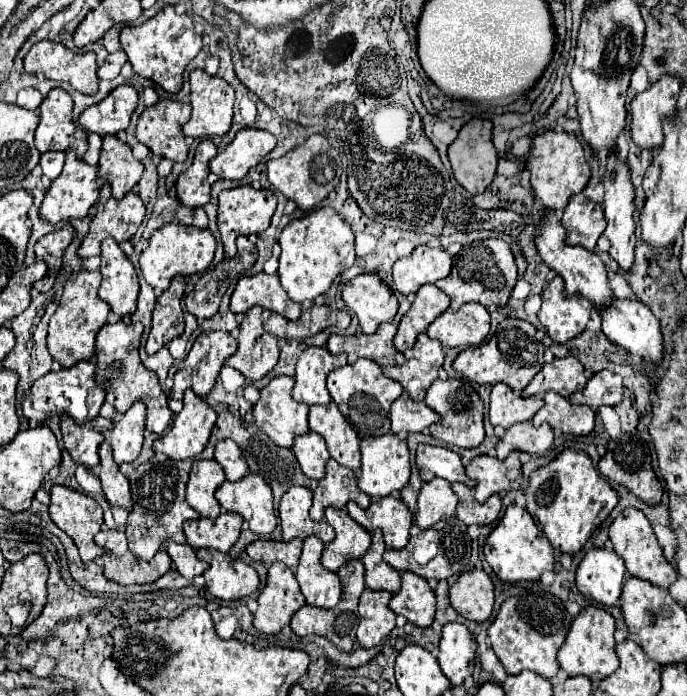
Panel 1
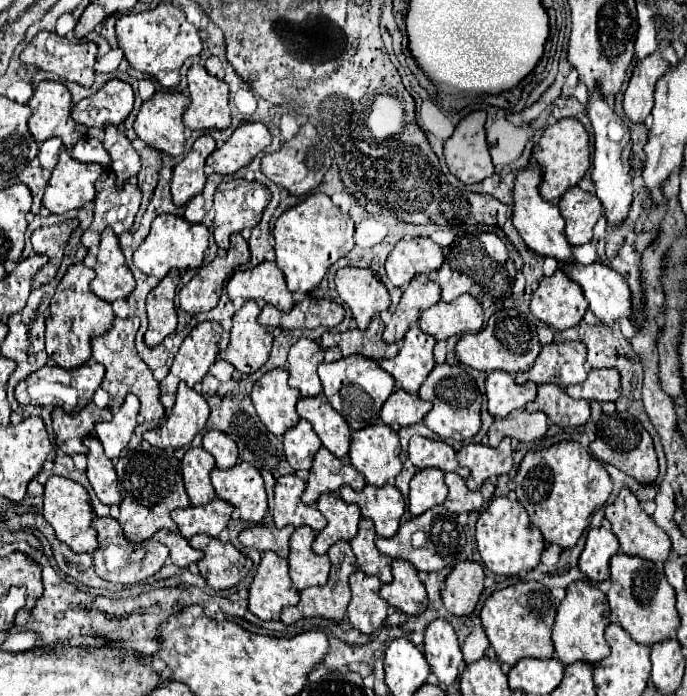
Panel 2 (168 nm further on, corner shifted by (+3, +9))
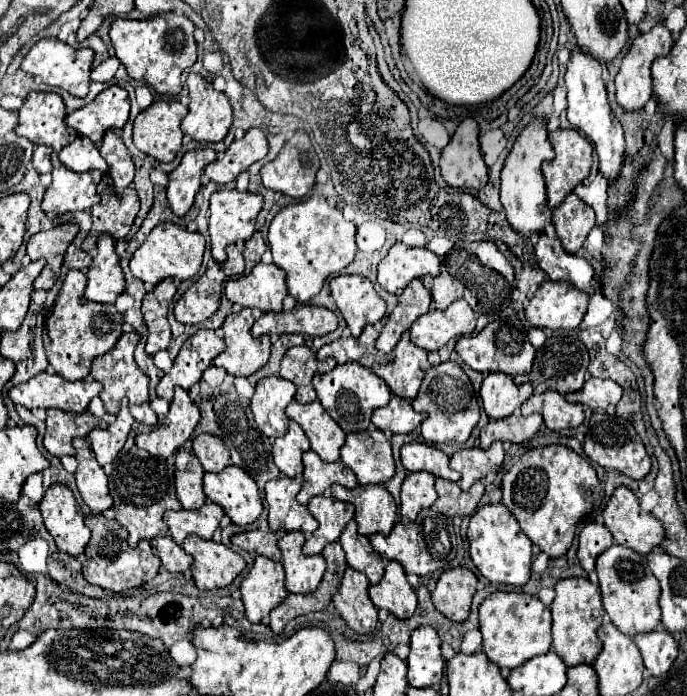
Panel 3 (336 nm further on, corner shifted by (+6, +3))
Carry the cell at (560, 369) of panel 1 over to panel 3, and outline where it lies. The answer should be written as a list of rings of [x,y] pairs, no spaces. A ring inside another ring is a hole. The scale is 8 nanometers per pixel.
[[[547,330],[545,344],[535,354],[535,364],[529,374],[529,384],[535,392],[555,390],[563,396],[569,392],[577,392],[585,382],[585,372],[589,366],[589,352],[585,344],[577,338],[573,330]]]

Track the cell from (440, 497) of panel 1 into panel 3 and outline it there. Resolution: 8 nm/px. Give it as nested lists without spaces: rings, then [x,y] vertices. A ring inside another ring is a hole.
[[[413,472],[413,474],[407,474],[407,478],[403,480],[403,486],[401,486],[401,506],[399,506],[399,512],[405,520],[415,520],[417,514],[423,510],[423,508],[429,508],[435,500],[437,500],[437,492],[435,492],[435,476],[429,474],[429,472]]]

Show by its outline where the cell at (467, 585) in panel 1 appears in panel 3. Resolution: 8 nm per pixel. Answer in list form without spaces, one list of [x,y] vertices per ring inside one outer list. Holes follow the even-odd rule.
[[[451,568],[439,576],[437,588],[431,592],[431,600],[445,618],[463,622],[469,616],[475,586],[477,576],[469,568]]]

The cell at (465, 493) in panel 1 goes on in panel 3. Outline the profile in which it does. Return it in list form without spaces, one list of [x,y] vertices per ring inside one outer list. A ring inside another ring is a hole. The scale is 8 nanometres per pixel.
[[[443,478],[435,480],[435,488],[439,494],[439,498],[435,500],[435,506],[445,516],[471,516],[477,510],[479,500],[485,492],[485,486],[481,482],[475,482],[471,490],[463,492],[455,482],[449,482]]]

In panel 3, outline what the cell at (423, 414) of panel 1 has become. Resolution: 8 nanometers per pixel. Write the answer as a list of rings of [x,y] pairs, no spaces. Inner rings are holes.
[[[391,396],[385,408],[373,412],[371,422],[383,432],[389,430],[393,434],[411,434],[425,418],[425,412],[415,412],[409,400],[401,400],[401,396]]]

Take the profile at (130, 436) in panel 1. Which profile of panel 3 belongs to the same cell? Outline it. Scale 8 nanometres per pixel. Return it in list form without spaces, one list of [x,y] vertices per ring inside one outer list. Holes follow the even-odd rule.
[[[124,398],[121,401],[121,408],[119,414],[117,414],[117,420],[113,424],[109,424],[107,430],[101,430],[101,428],[95,428],[89,432],[89,442],[91,442],[91,448],[95,452],[95,458],[101,466],[109,464],[115,460],[115,456],[119,454],[119,450],[123,448],[125,440],[127,440],[127,434],[131,430],[131,424],[135,419],[129,412],[128,400]]]

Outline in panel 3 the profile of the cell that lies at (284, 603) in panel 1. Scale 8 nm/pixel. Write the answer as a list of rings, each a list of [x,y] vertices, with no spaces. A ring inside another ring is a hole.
[[[257,556],[241,582],[241,600],[249,622],[265,622],[269,612],[287,596],[285,572],[279,562]]]

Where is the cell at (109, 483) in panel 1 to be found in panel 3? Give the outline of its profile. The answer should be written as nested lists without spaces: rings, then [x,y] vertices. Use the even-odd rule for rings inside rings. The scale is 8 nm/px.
[[[75,438],[73,448],[75,448],[75,458],[79,462],[75,480],[81,498],[93,512],[105,512],[107,508],[113,506],[113,498],[109,496],[107,490],[107,476],[103,468],[97,464],[93,450],[85,438]]]

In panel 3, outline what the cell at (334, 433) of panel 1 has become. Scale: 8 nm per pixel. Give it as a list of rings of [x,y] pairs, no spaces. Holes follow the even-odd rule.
[[[293,400],[285,408],[285,414],[303,428],[303,432],[309,438],[311,450],[317,452],[321,460],[325,462],[339,460],[339,448],[345,442],[345,432],[339,428],[339,424],[333,422],[333,418],[323,410],[323,406],[317,400],[305,406]]]

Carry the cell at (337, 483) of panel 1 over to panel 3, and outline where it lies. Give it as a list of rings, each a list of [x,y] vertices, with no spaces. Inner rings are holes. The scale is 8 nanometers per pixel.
[[[307,450],[303,454],[303,472],[305,472],[305,486],[301,486],[297,494],[297,500],[301,504],[307,504],[309,498],[317,494],[325,494],[331,488],[331,484],[341,484],[345,488],[357,486],[357,478],[349,468],[345,468],[345,464],[323,462],[313,450]]]

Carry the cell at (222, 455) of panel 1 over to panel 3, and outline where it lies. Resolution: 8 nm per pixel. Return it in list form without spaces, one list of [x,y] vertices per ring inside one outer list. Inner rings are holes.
[[[213,434],[195,436],[193,454],[199,458],[205,472],[219,472],[229,466],[229,450],[221,442],[221,438]]]

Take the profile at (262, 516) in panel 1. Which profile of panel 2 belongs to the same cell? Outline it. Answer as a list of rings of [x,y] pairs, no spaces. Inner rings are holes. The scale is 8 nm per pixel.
[[[240,462],[228,470],[214,468],[210,472],[210,480],[216,496],[238,508],[242,520],[260,522],[264,518],[268,510],[264,480],[248,462]]]

